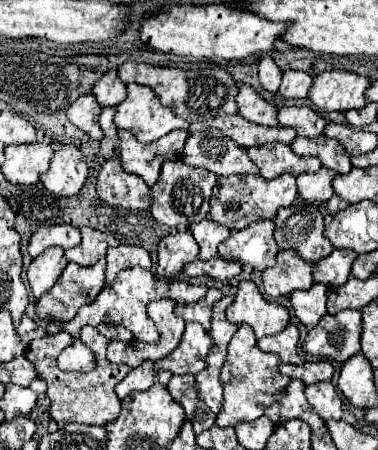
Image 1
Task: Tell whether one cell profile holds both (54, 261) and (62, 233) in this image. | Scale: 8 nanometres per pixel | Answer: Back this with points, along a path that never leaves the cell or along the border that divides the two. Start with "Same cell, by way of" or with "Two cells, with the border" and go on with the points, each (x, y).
Two cells, with the border (33, 259), (36, 258), (36, 256), (42, 254), (44, 250), (52, 248), (52, 246), (61, 246), (63, 249), (65, 249)

